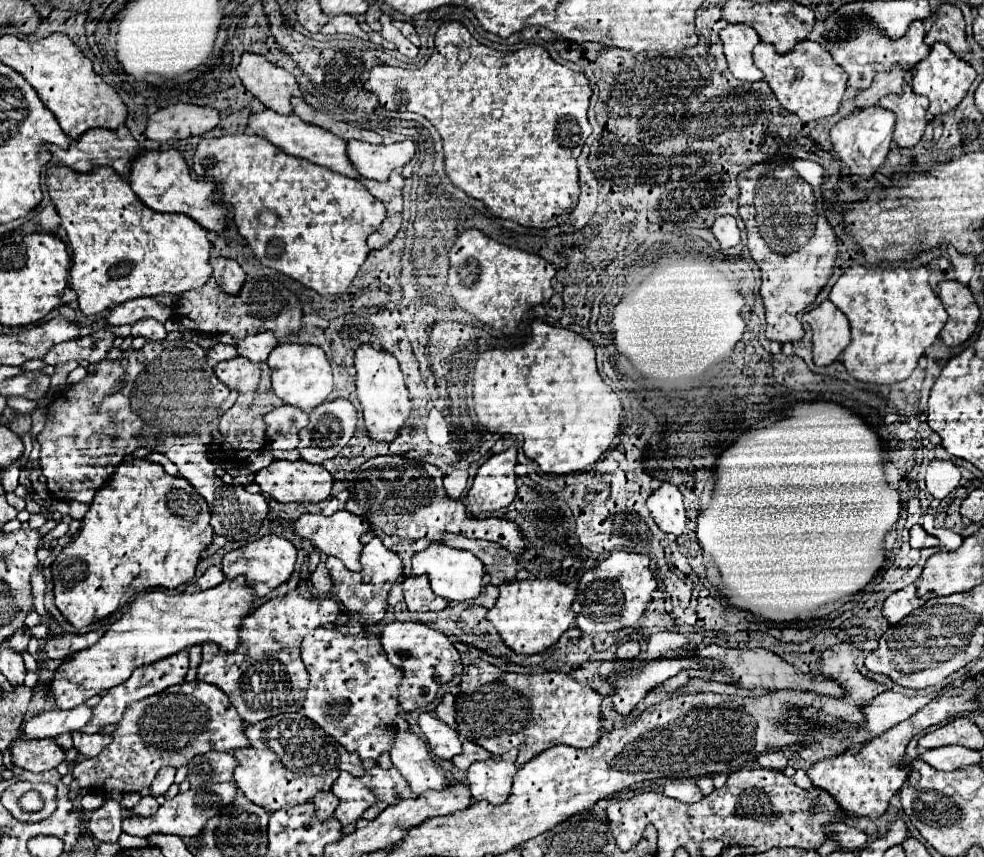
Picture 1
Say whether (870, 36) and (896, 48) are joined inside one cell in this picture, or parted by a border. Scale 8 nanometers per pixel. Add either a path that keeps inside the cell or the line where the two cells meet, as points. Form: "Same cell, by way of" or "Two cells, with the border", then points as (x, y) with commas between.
Same cell, by way of (882, 47)

